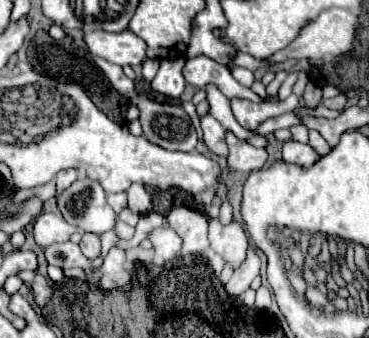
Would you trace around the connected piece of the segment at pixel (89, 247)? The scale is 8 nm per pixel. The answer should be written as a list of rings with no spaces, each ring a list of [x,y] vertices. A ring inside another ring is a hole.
[[[83,234],[83,240],[79,246],[89,260],[93,260],[101,254],[101,242],[99,242],[99,236],[95,236],[95,234]]]

